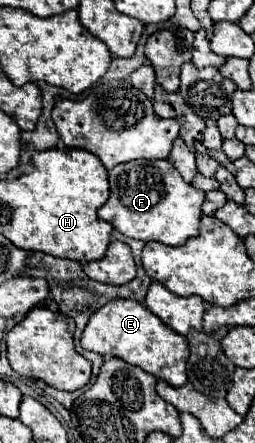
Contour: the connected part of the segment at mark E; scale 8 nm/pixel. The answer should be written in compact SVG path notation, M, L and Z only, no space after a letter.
M119 300L101 306L85 326L85 332L81 336L81 346L101 356L105 354L117 356L127 364L139 366L141 370L153 374L157 380L165 380L173 388L179 388L187 382L185 362L189 346L185 336L179 336L171 332L169 326L163 326L163 322L159 322L159 318L155 318L155 314L151 314L141 302Z

